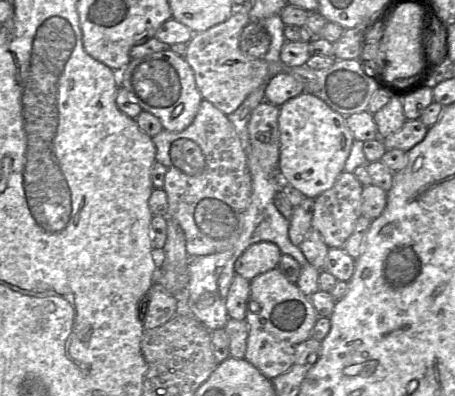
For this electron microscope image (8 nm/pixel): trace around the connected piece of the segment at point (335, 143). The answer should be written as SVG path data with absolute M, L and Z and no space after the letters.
M303 92L280 106L279 179L290 184L305 197L315 199L332 188L349 157L354 138L346 118L332 110L323 100Z

